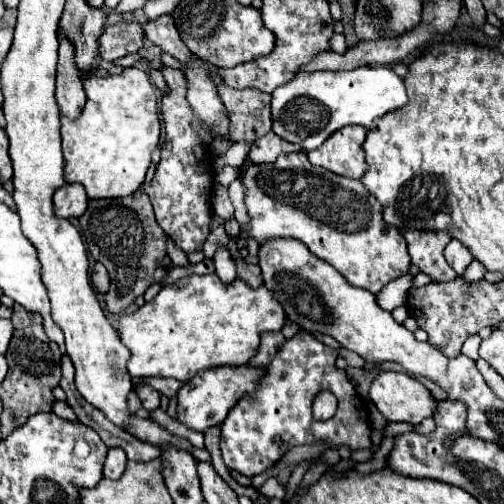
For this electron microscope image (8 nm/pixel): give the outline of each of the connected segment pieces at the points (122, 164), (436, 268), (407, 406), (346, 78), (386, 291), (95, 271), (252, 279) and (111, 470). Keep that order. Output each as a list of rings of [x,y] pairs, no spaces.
[[[126,68],[118,76],[90,76],[84,80],[84,90],[88,100],[80,118],[60,118],[66,160],[64,180],[82,184],[90,200],[130,196],[144,182],[152,162],[150,154],[160,138],[154,86],[144,70]]]
[[[400,230],[408,242],[412,264],[430,274],[434,282],[452,280],[454,270],[444,260],[444,246],[452,240],[450,232],[426,232],[426,230]]]
[[[380,372],[370,386],[370,398],[388,422],[420,424],[424,418],[430,418],[436,412],[434,410],[436,400],[430,394],[430,390],[422,382],[418,382],[416,378],[412,378],[404,372]]]
[[[360,66],[358,70],[342,72],[298,72],[288,84],[272,92],[272,130],[282,140],[300,144],[308,152],[348,124],[360,124],[370,130],[376,118],[402,108],[406,102],[408,96],[402,78],[386,66]]]
[[[412,274],[400,276],[398,280],[390,282],[390,284],[388,284],[386,288],[382,288],[380,294],[376,296],[378,306],[380,306],[382,310],[386,310],[386,312],[392,312],[396,306],[404,306],[412,282],[414,282],[414,276],[412,276]]]
[[[94,264],[92,268],[92,274],[90,274],[90,280],[92,280],[92,286],[94,290],[98,290],[100,294],[104,294],[108,288],[110,288],[110,276],[106,272],[106,268],[102,264]]]
[[[238,258],[236,268],[238,268],[238,278],[242,278],[246,284],[250,284],[252,288],[262,286],[262,272],[258,264],[246,264],[242,258]]]
[[[110,448],[104,464],[104,476],[110,480],[118,480],[126,468],[126,454],[122,448]]]

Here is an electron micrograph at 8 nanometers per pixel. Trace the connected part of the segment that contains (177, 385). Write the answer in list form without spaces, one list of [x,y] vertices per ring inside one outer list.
[[[147,377],[132,379],[134,388],[142,382],[152,386],[155,390],[158,390],[168,398],[176,396],[178,390],[183,386],[182,382],[173,378]]]

